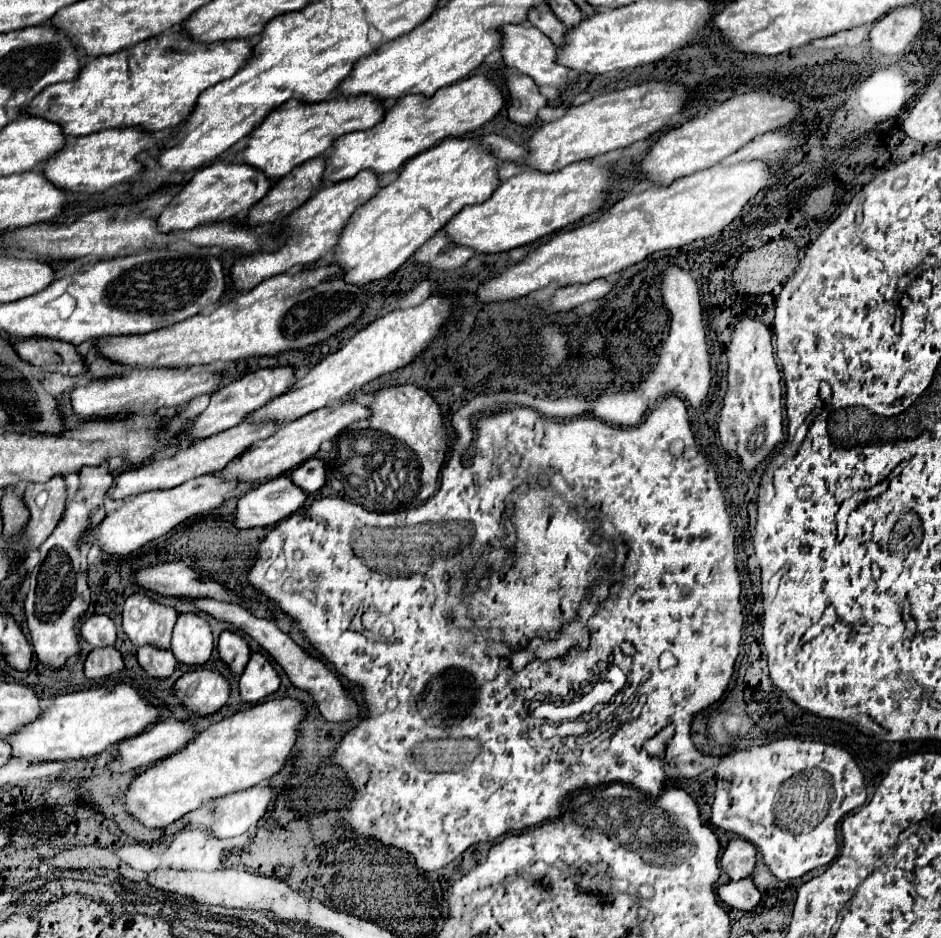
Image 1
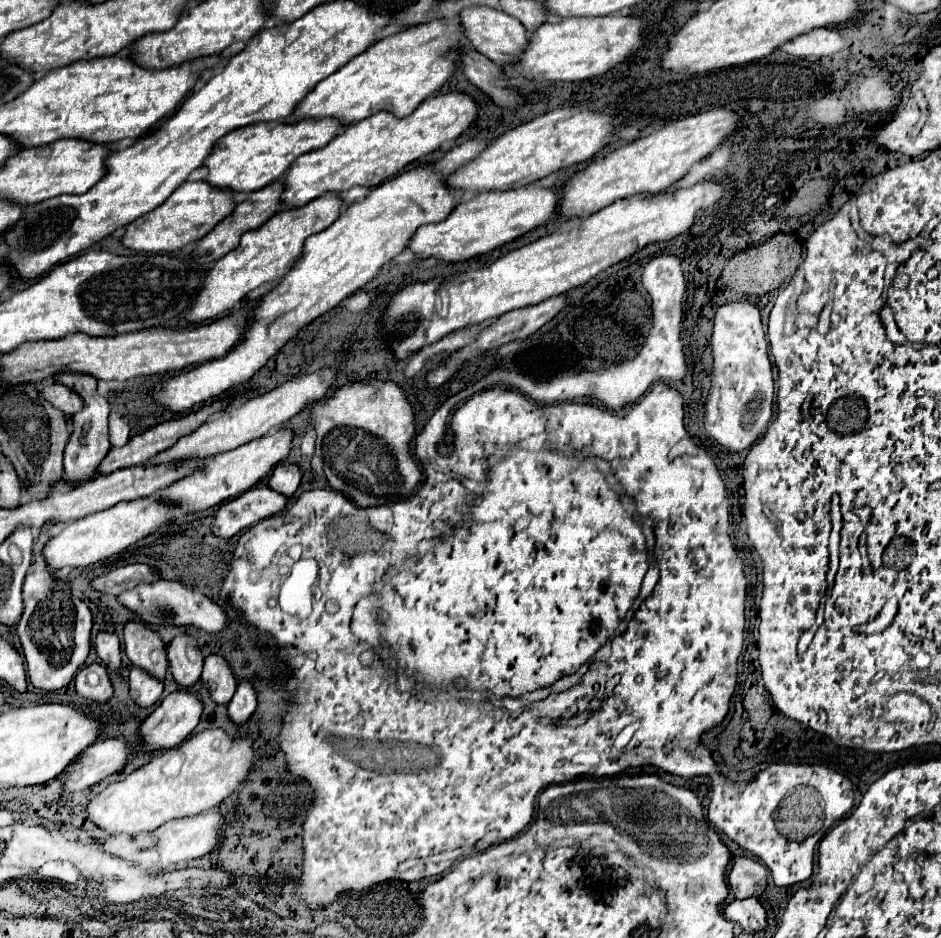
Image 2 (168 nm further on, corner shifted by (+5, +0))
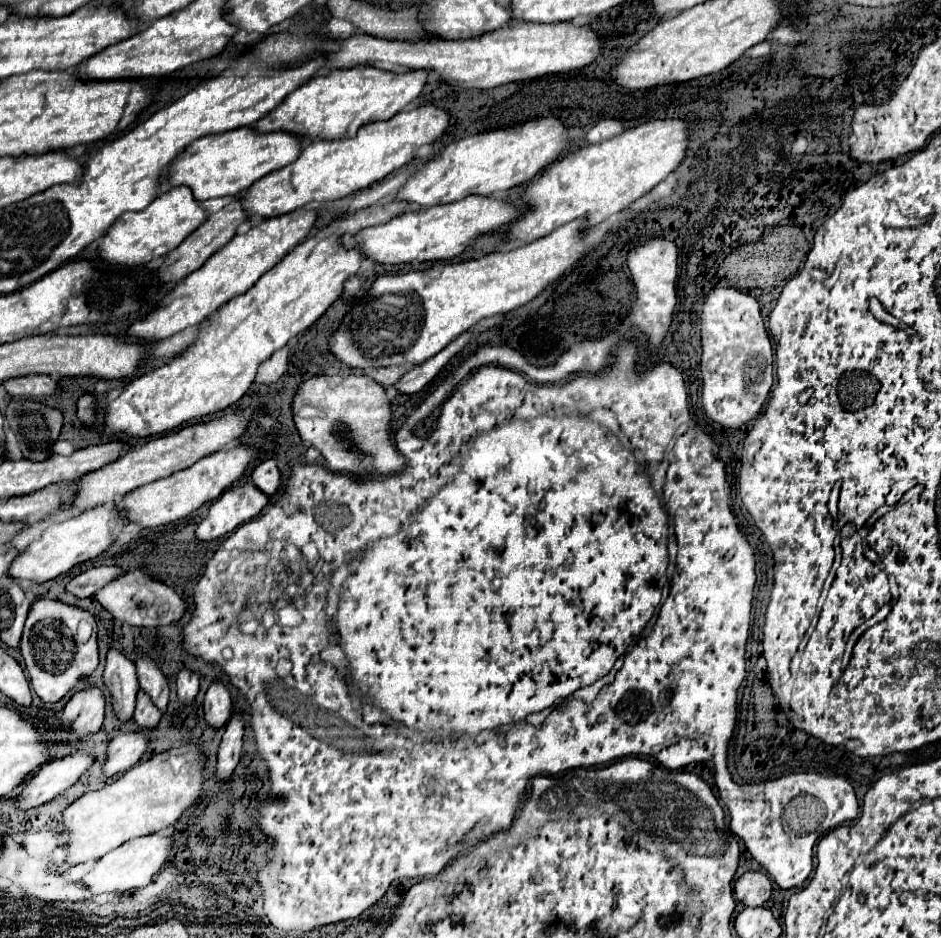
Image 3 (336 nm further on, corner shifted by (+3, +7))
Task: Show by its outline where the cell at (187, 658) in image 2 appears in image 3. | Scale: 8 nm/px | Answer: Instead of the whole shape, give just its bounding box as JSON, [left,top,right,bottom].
[177,667,199,703]

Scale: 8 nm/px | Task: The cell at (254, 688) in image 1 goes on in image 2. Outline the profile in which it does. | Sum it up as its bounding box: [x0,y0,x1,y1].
[229,682,257,726]

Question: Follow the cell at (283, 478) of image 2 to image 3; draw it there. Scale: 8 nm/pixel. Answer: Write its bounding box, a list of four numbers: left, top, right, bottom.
[251,459,281,495]

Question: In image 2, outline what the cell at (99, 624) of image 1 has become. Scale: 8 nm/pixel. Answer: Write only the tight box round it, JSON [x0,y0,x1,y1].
[95,632,121,674]

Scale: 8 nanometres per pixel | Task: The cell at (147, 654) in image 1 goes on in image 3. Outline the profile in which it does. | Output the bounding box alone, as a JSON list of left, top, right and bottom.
[133,693,161,727]

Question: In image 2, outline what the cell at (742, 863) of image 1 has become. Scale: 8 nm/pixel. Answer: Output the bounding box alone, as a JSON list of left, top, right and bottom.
[729,858,767,900]

